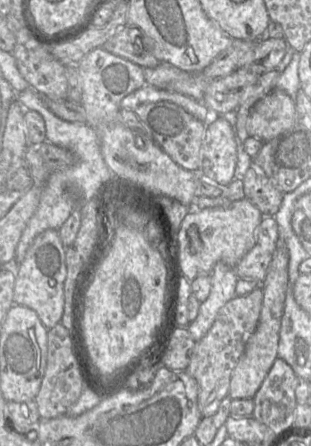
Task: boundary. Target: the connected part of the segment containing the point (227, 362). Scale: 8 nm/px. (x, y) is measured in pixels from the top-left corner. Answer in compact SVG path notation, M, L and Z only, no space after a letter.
M261 286L246 296L234 297L218 311L207 334L196 342L185 371L197 382L197 404L202 418L214 415L222 400L229 397L232 372L243 355L246 343L257 328L262 302Z

